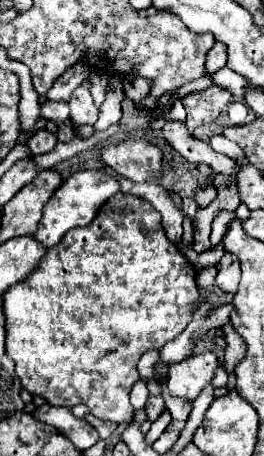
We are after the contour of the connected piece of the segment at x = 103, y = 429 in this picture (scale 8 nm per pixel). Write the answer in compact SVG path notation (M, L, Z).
M88 414L88 416L86 416L86 422L88 422L90 426L94 426L94 428L96 428L96 432L100 434L100 438L102 438L102 440L106 440L106 438L116 430L116 424L114 424L114 422L104 422L104 420L92 418L92 414Z

